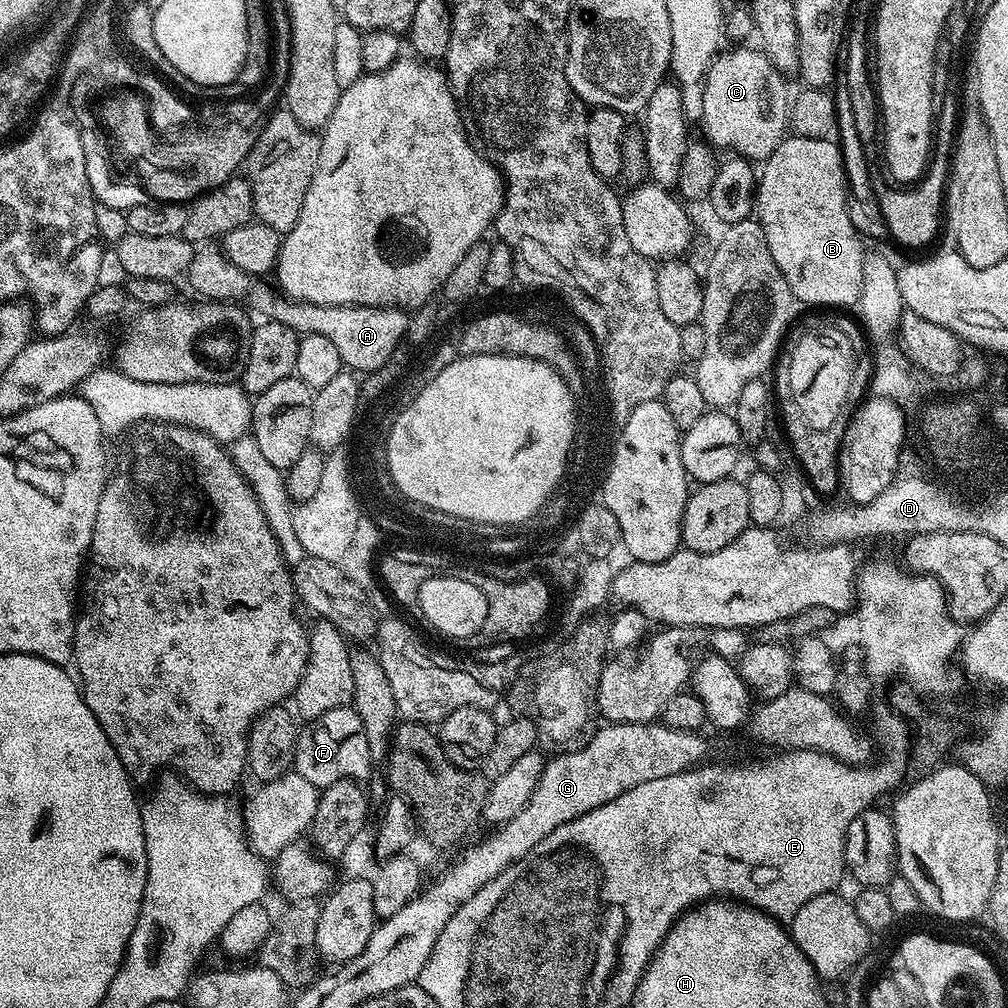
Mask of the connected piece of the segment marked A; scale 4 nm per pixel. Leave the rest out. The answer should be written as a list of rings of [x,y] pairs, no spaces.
[[[260,282],[252,300],[261,312],[261,317],[282,322],[290,330],[303,335],[322,334],[330,338],[342,358],[344,368],[353,373],[375,374],[381,366],[393,359],[396,347],[404,335],[409,335],[409,313],[403,308],[375,308],[361,304],[305,304],[302,300],[291,301],[285,298],[271,283]]]

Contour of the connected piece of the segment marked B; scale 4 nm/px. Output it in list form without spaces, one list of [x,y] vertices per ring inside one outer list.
[[[789,135],[759,169],[754,216],[766,234],[766,246],[778,262],[778,270],[801,305],[859,305],[866,249],[860,245],[848,204],[844,159],[837,142]]]

